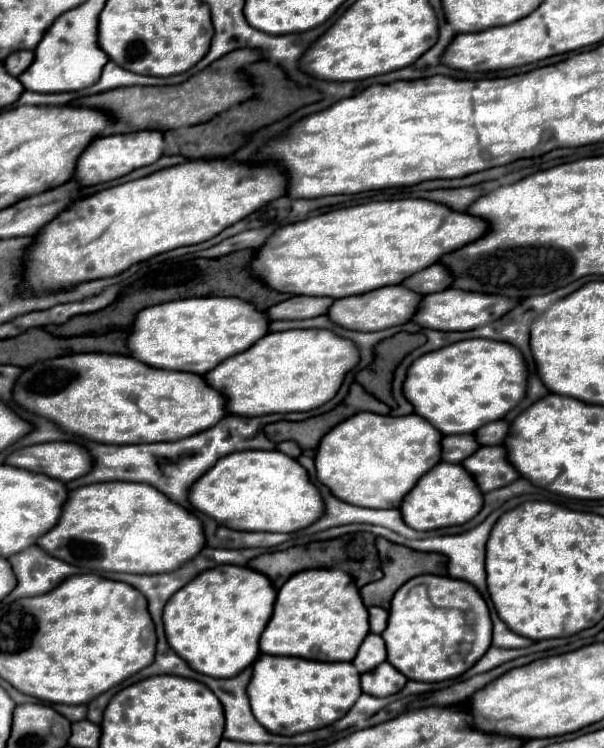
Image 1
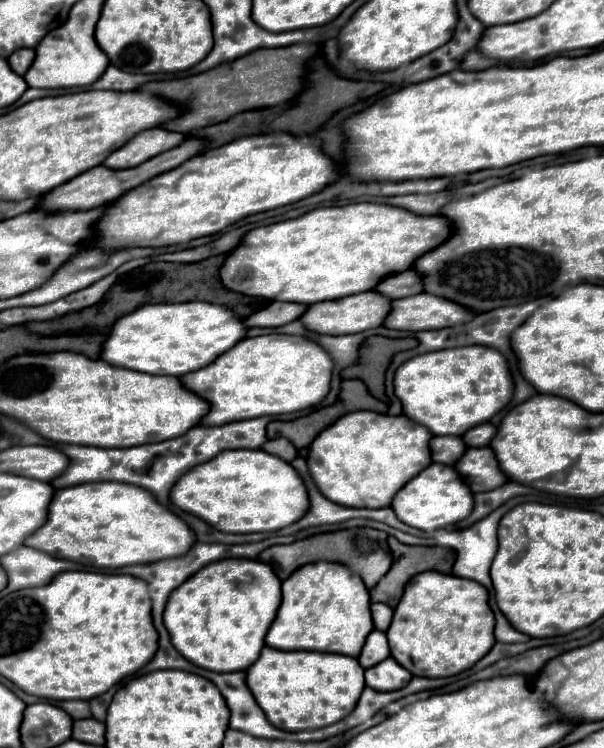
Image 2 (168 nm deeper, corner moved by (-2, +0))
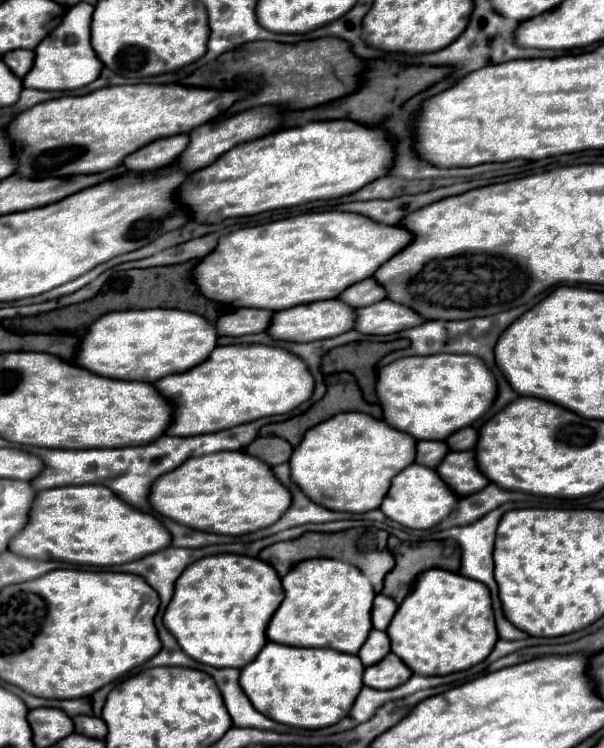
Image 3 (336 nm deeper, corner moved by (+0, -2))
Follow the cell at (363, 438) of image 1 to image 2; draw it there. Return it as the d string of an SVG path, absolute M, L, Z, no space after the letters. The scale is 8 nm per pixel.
M350 412L338 418L334 424L324 428L314 442L308 448L308 470L312 474L312 480L316 482L318 490L332 502L340 502L348 508L384 508L390 506L394 494L424 466L428 466L430 460L430 442L432 434L424 426L416 426L416 422L408 420L406 416L388 416L378 412Z

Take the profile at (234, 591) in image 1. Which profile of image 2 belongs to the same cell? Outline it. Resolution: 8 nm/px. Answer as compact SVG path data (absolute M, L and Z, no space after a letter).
M228 558L204 566L170 594L164 610L164 626L170 632L174 648L190 662L214 672L246 670L260 656L264 648L264 636L276 616L280 602L280 580L268 564L250 558Z

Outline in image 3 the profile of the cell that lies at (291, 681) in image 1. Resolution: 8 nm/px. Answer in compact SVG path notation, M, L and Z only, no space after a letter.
M268 642L240 674L240 684L258 712L294 728L326 728L346 718L362 690L364 666L358 656L328 648L290 648Z

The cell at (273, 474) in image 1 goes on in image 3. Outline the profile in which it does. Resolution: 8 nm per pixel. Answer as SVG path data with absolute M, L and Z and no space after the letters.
M216 452L210 456L186 460L182 468L176 468L174 472L162 476L162 480L158 480L154 488L150 488L150 504L162 516L168 516L184 526L204 530L204 532L214 532L214 534L242 536L242 534L268 528L276 520L280 520L282 514L290 508L292 496L290 490L278 478L274 478L272 468L268 464L262 464L262 460L254 456L246 456L246 452Z

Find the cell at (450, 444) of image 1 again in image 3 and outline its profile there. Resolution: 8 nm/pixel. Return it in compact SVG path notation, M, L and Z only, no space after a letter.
M422 440L416 446L416 464L428 466L428 468L436 468L444 460L444 456L448 452L450 452L450 448L448 448L446 442L428 442L428 440Z

